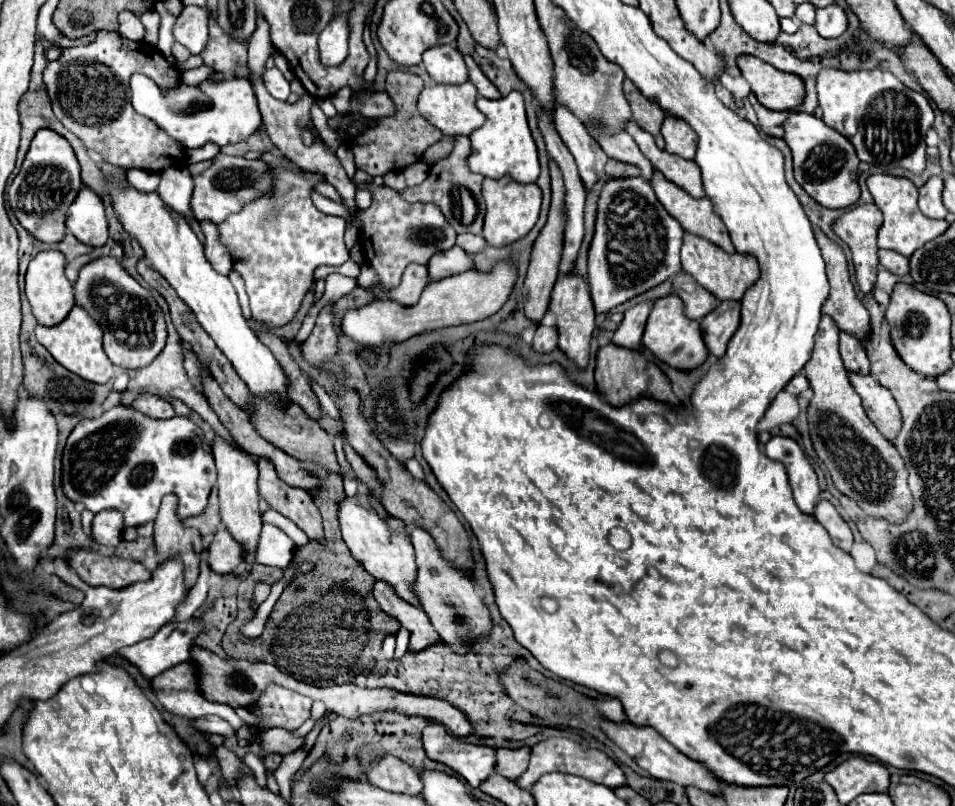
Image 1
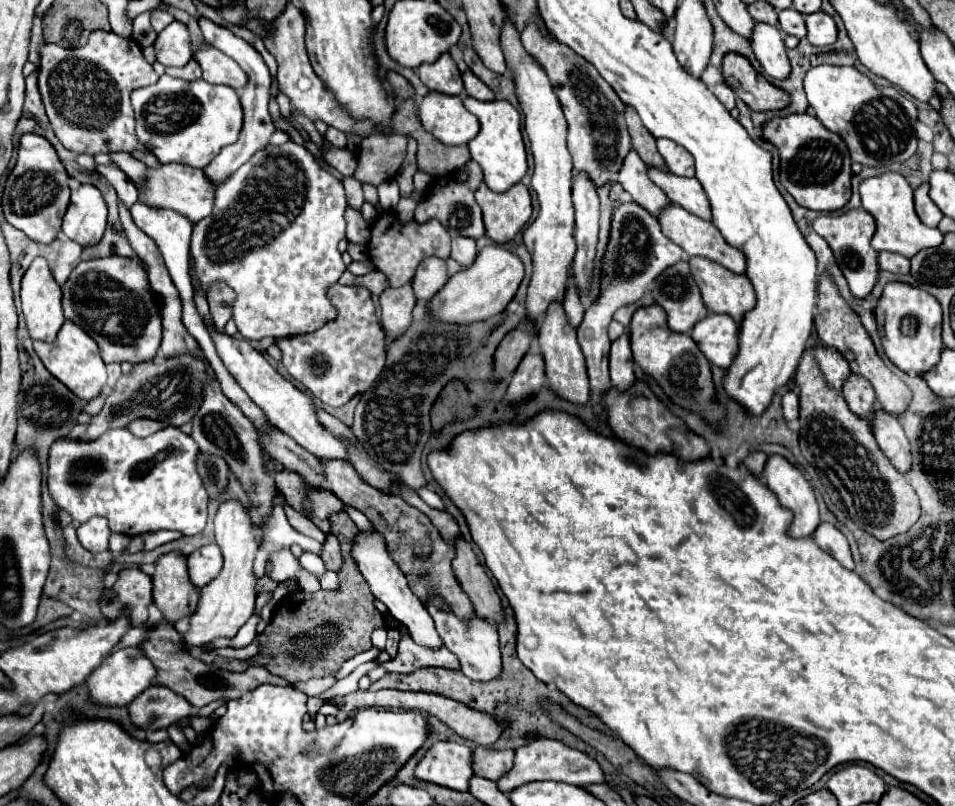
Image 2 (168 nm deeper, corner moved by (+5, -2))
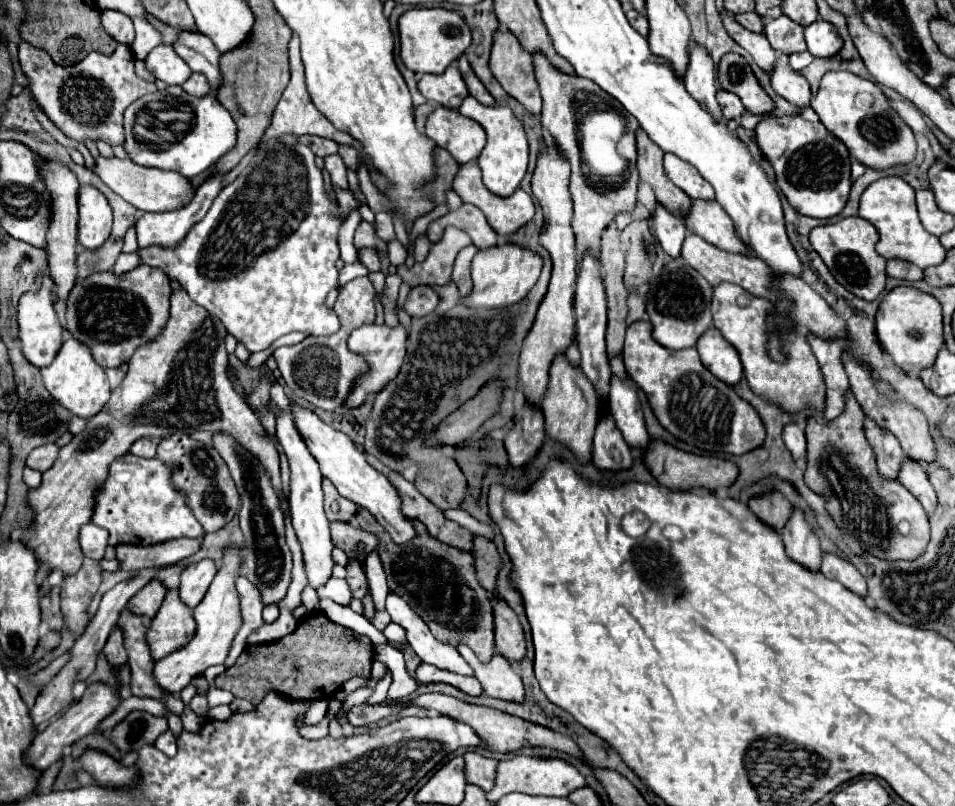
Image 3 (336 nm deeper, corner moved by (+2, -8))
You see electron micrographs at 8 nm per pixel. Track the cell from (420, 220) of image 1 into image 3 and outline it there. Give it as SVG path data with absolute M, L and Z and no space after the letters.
M447 228L445 236L431 246L429 256L421 264L413 264L413 268L407 266L397 266L397 274L409 284L409 286L443 286L451 282L451 272L453 272L453 262L459 254L461 248L473 244L471 238L457 230L457 228Z

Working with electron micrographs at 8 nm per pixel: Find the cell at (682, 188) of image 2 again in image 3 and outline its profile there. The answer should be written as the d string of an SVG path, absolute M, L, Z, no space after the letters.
M693 200L693 208L683 216L683 222L687 224L689 232L701 236L705 242L713 244L719 250L735 252L743 256L755 256L737 236L737 230L733 226L733 220L727 216L727 212L717 204L705 204Z

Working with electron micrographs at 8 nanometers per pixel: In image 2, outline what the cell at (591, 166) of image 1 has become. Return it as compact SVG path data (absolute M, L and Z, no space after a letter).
M584 170L572 172L572 200L576 208L576 256L572 262L576 286L580 292L588 288L588 280L592 274L592 262L598 242L598 216L600 216L600 200L596 194L596 186Z

